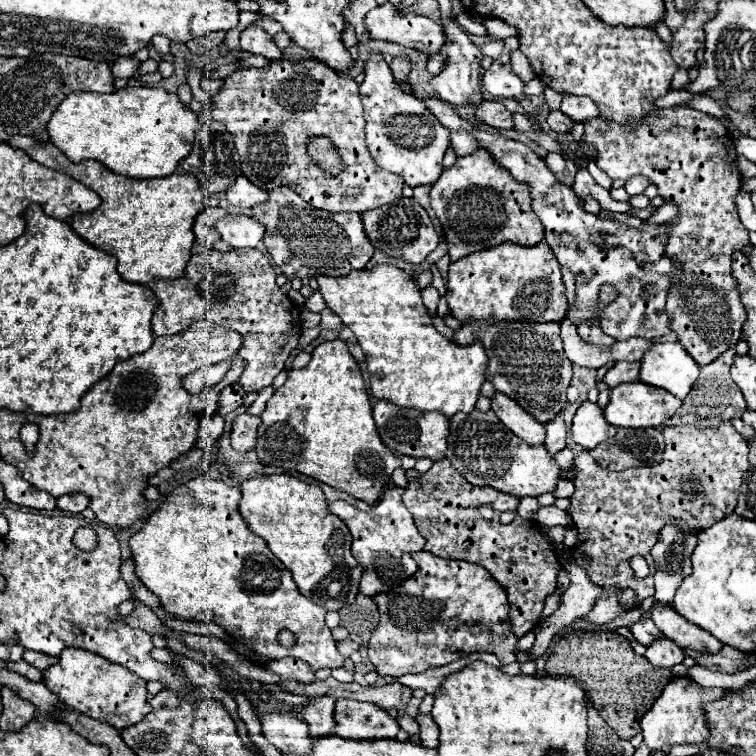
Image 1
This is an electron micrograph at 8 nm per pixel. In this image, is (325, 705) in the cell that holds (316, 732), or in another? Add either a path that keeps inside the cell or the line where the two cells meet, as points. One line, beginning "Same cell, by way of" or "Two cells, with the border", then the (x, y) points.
Same cell, by way of (321, 730)

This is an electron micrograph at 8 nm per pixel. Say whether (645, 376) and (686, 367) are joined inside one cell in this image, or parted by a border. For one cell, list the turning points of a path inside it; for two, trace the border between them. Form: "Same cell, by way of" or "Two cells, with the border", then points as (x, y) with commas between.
Same cell, by way of (665, 371)

